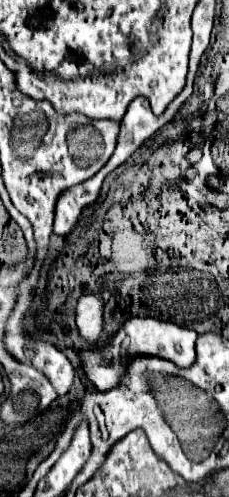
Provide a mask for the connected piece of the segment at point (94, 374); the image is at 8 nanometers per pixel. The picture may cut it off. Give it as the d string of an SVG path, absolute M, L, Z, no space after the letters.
M131 318L115 334L111 346L107 346L103 350L83 352L81 362L83 362L83 370L89 376L89 380L101 392L107 392L107 390L113 390L115 386L119 386L119 382L123 380L123 374L127 372L127 366L129 366L131 358L137 358L137 356L165 358L165 360L173 362L177 368L191 368L195 364L195 358L197 358L195 340L197 340L197 334L193 330L181 328L177 324L161 322L157 318Z

